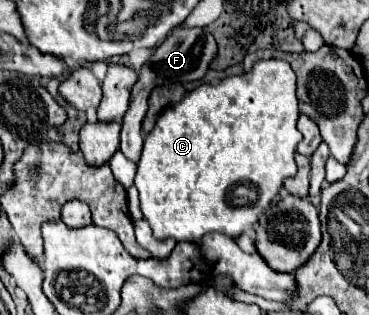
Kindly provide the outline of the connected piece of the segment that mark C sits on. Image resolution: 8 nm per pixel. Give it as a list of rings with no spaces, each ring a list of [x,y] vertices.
[[[261,60],[247,74],[229,76],[215,86],[201,84],[181,102],[163,110],[155,128],[145,136],[135,174],[141,212],[153,228],[155,238],[199,242],[211,232],[237,238],[245,230],[251,230],[259,222],[259,214],[271,206],[283,182],[297,174],[293,156],[303,138],[297,130],[297,118],[295,72],[285,60]]]

